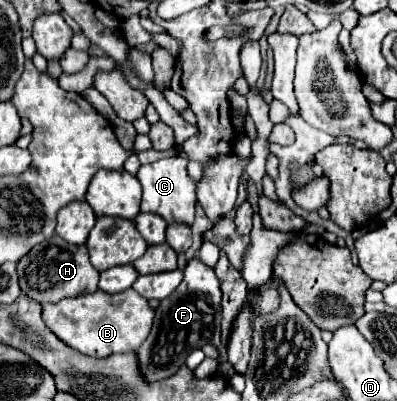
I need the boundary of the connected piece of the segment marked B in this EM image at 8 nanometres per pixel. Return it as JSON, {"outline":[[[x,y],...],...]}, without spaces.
{"outline":[[[132,288],[120,294],[96,290],[94,294],[82,294],[78,298],[62,298],[60,302],[44,304],[42,318],[46,326],[70,348],[92,358],[106,358],[112,354],[136,352],[150,334],[154,310],[148,306],[148,300]]]}

